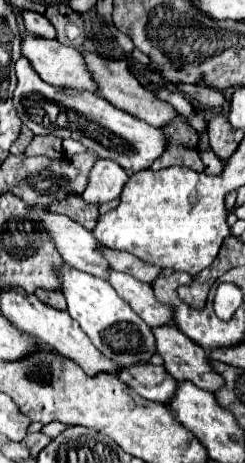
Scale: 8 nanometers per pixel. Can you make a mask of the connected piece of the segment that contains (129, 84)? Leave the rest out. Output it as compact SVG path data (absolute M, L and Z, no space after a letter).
M81 49L79 53L81 53L85 65L91 71L91 77L93 77L93 81L97 85L97 93L103 99L107 99L111 105L115 105L117 109L127 111L127 113L135 115L137 119L141 119L141 121L145 121L145 123L149 123L153 127L161 127L161 125L165 125L167 121L171 121L177 115L177 111L167 101L157 99L155 93L141 87L141 83L131 75L131 71L127 69L127 63L123 59L107 59L107 57L101 57L97 53L89 53L85 49Z

